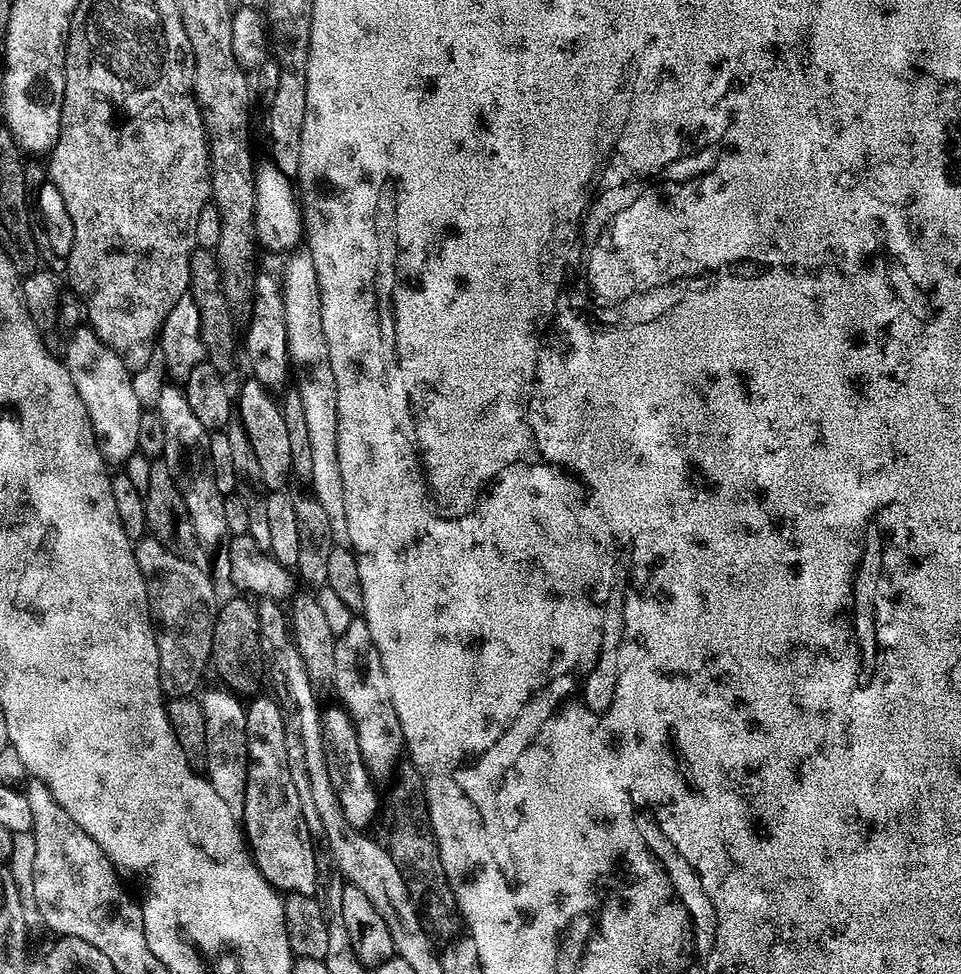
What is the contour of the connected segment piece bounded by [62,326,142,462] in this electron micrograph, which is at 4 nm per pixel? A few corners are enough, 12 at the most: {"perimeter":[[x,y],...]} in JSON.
{"perimeter":[[91,327],[62,362],[105,461],[138,450],[133,373]]}

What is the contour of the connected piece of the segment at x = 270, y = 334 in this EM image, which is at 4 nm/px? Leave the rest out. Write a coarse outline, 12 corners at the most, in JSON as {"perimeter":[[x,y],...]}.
{"perimeter":[[257,271],[248,333],[251,379],[269,390],[290,380],[282,284]]}

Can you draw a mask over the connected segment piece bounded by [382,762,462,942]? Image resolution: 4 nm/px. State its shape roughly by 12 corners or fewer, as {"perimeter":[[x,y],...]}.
{"perimeter":[[411,763],[382,796],[386,847],[422,926],[461,935],[422,778]]}

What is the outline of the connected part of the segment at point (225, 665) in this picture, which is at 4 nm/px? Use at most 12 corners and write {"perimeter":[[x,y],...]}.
{"perimeter":[[256,604],[216,609],[211,667],[241,697],[261,691]]}

